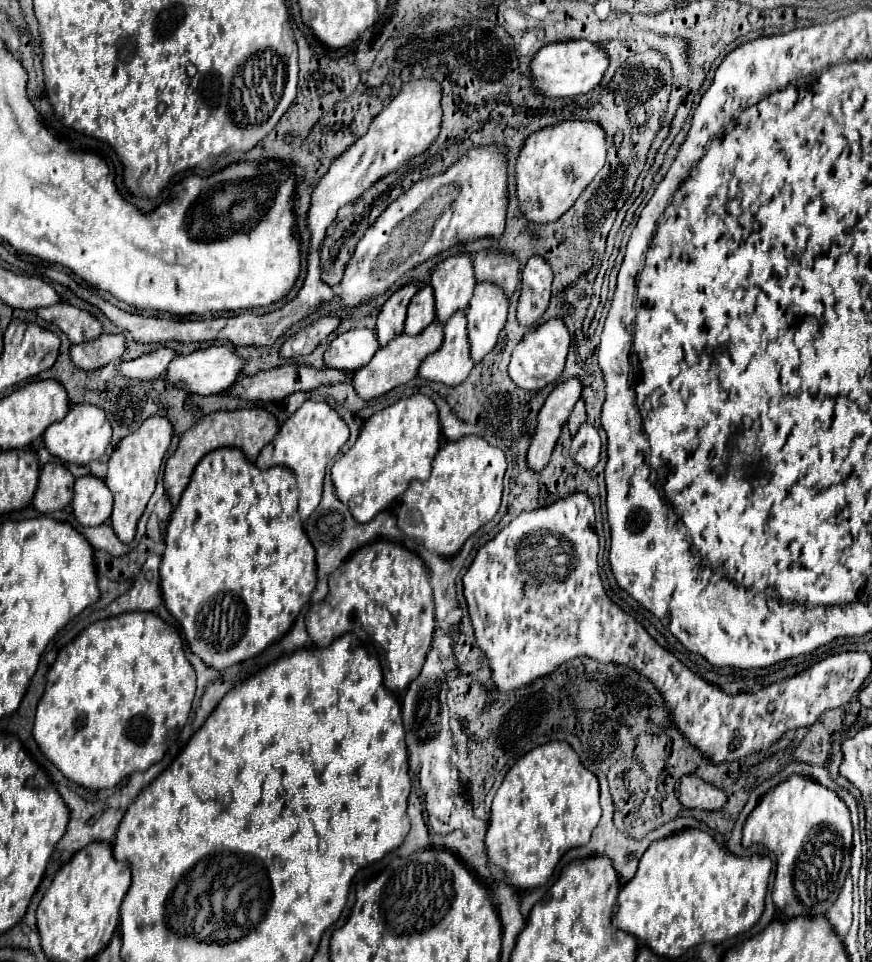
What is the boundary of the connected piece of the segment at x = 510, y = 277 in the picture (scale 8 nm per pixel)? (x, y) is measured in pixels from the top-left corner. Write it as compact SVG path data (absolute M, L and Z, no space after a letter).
M480 251L474 257L474 273L478 283L494 283L512 297L518 285L518 259L510 253Z

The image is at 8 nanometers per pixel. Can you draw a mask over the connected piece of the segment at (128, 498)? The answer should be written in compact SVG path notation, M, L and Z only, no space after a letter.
M160 415L150 417L150 419L146 419L146 423L142 423L142 427L138 431L126 435L126 439L122 439L116 445L116 449L108 461L108 473L106 473L104 481L114 495L114 511L110 517L110 525L114 527L114 533L118 535L118 539L122 539L122 543L130 543L134 539L136 523L138 523L140 515L144 513L150 495L154 493L158 471L160 471L162 459L170 447L170 439L172 439L170 421L162 419Z

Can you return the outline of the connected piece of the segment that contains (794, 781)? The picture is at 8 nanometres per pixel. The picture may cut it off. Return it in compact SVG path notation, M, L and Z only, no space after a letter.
M794 775L780 785L776 785L772 791L768 791L756 809L750 813L744 825L744 847L750 845L762 845L770 853L776 855L776 879L772 887L772 899L776 909L780 909L786 917L814 917L824 915L836 901L842 883L850 869L850 855L852 855L852 825L850 825L850 811L846 803L824 785Z

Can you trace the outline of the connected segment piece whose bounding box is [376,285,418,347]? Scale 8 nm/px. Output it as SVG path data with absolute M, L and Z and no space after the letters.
M404 285L396 293L392 293L390 299L382 305L382 311L378 315L378 325L376 325L376 335L382 347L404 331L406 309L416 291L418 291L416 285Z

